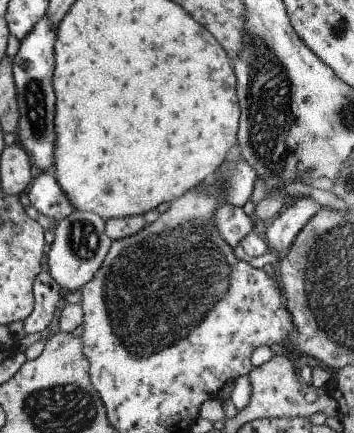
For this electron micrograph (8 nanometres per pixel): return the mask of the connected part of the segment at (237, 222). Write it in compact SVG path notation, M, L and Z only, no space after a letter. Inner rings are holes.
M220 205L215 210L213 223L220 236L234 248L248 233L252 232L254 222L250 215L242 211L242 206Z

